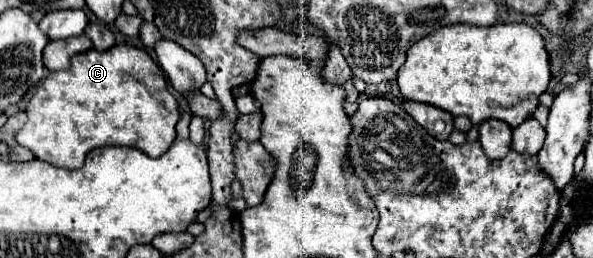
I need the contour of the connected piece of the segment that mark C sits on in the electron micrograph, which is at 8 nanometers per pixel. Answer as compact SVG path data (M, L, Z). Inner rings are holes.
M115 45L105 53L91 49L75 55L69 69L51 71L35 85L25 111L29 119L17 131L17 143L31 149L37 159L65 169L81 167L91 149L105 145L127 145L141 149L149 157L159 157L175 141L175 125L179 121L177 101L167 89L163 71L143 49L131 45Z

